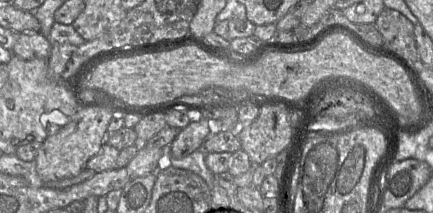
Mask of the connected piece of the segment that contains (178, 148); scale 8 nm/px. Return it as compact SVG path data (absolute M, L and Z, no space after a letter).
M202 118L200 121L190 122L185 128L178 131L175 139L167 148L167 155L180 159L192 152L202 149L205 140L210 135L209 121Z

